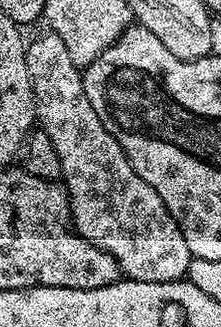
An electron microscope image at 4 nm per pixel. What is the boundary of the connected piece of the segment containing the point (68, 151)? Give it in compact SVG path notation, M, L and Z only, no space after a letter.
M43 32L43 36L31 39L26 46L28 74L34 87L34 115L37 127L52 138L52 146L56 146L56 154L60 154L61 183L70 196L70 216L74 219L75 230L92 242L92 246L100 246L100 250L112 254L125 279L161 284L183 279L189 273L192 257L180 226L176 226L176 218L168 214L168 206L160 202L160 194L132 170L132 162L128 162L120 142L106 129L104 122L100 122L100 114L84 90L82 72L72 62L68 46L64 46L55 32Z

